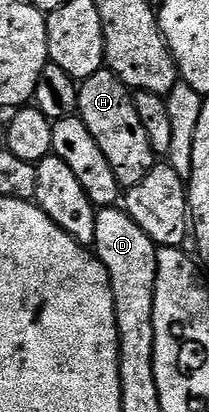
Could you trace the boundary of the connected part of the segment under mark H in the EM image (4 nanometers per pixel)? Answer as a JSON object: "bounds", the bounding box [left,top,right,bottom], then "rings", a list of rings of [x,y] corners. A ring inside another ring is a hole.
{"bounds":[76,68,155,188],"rings":[[[102,68],[95,72],[95,76],[84,79],[78,85],[76,117],[87,124],[87,132],[91,132],[103,156],[107,156],[107,164],[111,164],[115,180],[122,188],[139,184],[139,180],[151,172],[155,155],[151,140],[147,140],[147,132],[139,120],[139,112],[135,112],[133,94],[123,80],[119,80],[119,76],[112,74],[108,68]]]}

